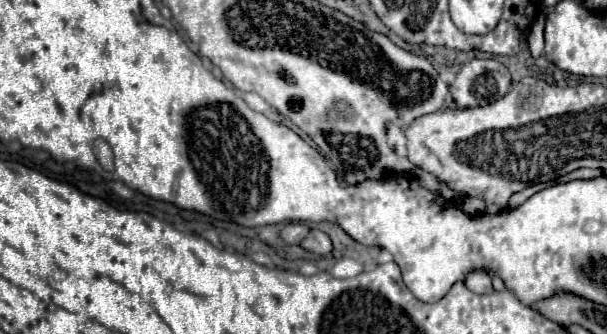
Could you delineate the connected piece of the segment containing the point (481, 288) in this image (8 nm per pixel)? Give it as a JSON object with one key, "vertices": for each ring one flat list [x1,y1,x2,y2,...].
{"vertices":[[473,269,467,277,465,277,465,285,475,291,475,293,493,293,493,287,491,287,491,277,487,271,481,271,481,269]]}

